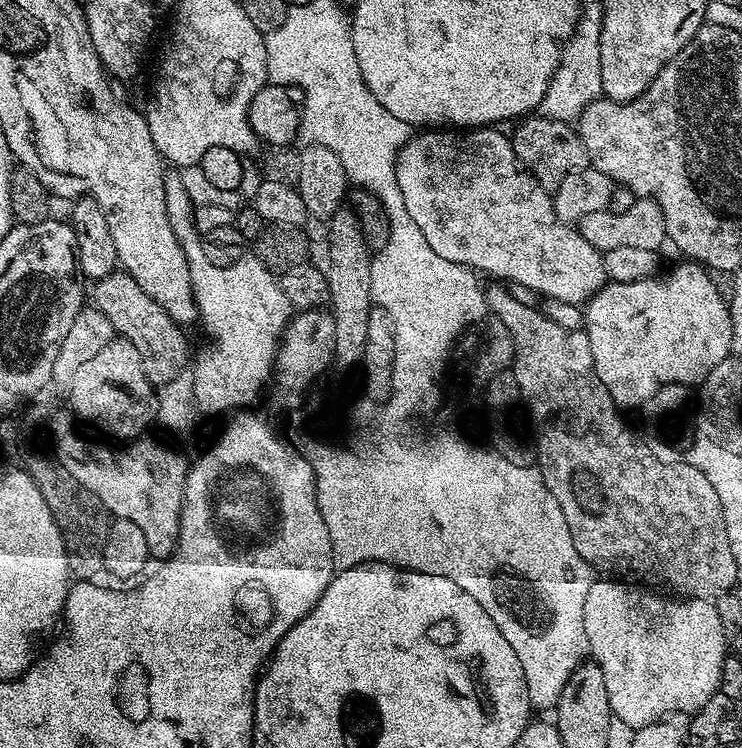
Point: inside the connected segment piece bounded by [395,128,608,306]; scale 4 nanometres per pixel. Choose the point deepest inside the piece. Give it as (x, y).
(466, 189)

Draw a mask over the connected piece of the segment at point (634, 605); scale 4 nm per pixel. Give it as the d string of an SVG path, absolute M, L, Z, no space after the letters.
M596 578L590 586L590 594L586 594L584 607L584 621L586 622L586 638L590 649L591 659L602 670L602 678L606 682L606 698L610 698L612 715L621 725L635 730L652 724L655 720L662 720L671 712L686 712L695 714L710 698L720 691L722 666L726 655L726 641L720 615L712 600L693 600L691 598L669 598L664 594L657 594L652 590L645 590L640 586L633 586L628 582L621 582L616 578Z

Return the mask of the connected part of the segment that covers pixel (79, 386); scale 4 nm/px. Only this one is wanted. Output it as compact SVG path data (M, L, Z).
M114 338L102 346L102 350L74 374L70 395L71 411L81 421L89 420L106 435L117 436L120 442L139 437L143 433L140 431L154 420L154 388L148 383L138 350L130 340Z

